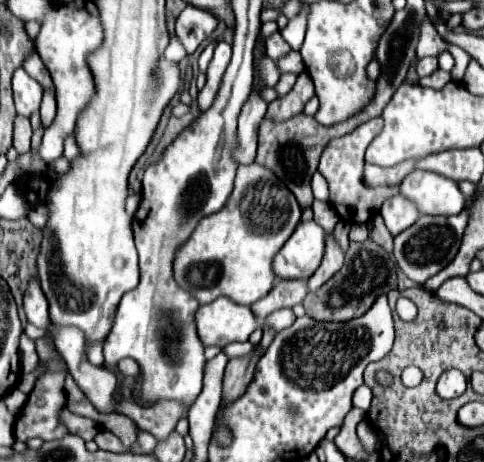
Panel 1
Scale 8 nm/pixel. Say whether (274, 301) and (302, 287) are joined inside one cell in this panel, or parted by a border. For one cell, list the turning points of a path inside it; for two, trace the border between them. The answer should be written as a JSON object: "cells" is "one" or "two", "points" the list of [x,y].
{"cells":"one","points":[[276,292]]}

